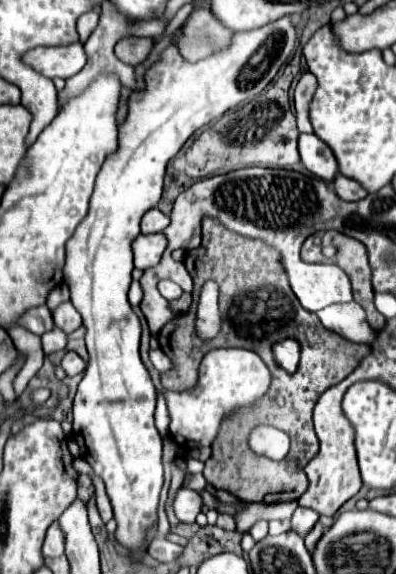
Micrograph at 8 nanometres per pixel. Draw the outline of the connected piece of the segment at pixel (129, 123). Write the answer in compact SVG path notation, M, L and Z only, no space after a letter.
M281 16L279 20L269 22L257 30L237 32L227 48L221 48L195 64L183 60L183 56L175 52L175 46L169 46L163 52L161 60L153 64L145 74L147 88L131 94L129 116L125 124L119 126L119 152L105 160L101 172L97 174L95 190L91 196L91 212L87 212L85 220L79 224L79 228L67 242L67 262L63 268L63 278L65 284L69 286L71 302L83 316L83 324L87 328L85 342L89 350L89 364L73 398L71 436L81 446L81 458L89 462L93 472L105 482L107 496L111 500L117 520L115 538L123 546L133 548L135 554L143 552L145 530L157 520L159 494L163 488L163 442L153 420L155 386L139 358L141 324L127 300L127 290L133 272L131 244L135 236L141 234L139 224L143 214L155 208L157 202L161 200L163 178L169 160L177 156L187 138L191 138L201 126L219 120L227 110L245 104L245 100L253 100L261 90L265 90L265 86L275 78L277 70L293 52L295 42L297 26L293 24L291 16Z

